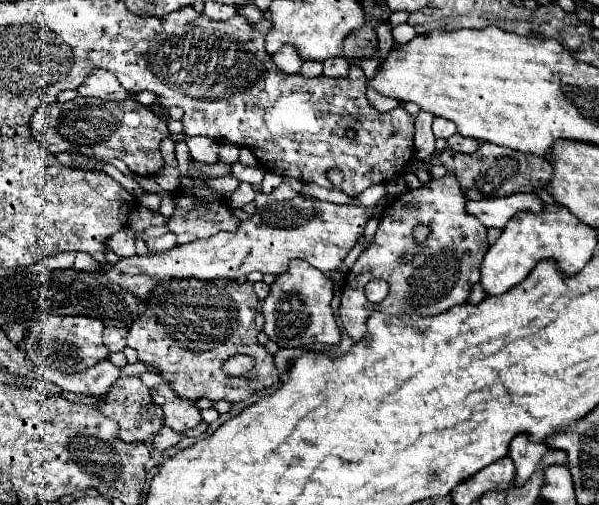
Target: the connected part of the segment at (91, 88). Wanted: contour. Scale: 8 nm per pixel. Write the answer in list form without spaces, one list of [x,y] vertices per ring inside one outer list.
[[[95,70],[77,90],[81,96],[93,96],[103,100],[127,100],[127,90],[119,84],[119,80],[107,70]]]

